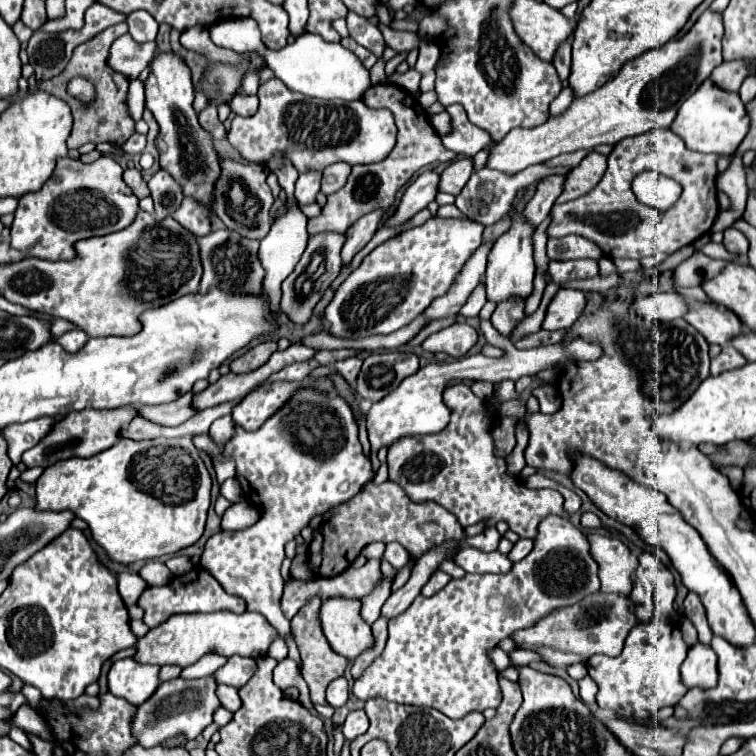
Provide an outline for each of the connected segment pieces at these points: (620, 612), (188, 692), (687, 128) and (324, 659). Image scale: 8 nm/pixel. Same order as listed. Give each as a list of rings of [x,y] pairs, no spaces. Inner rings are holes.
[[[596,592],[592,596],[586,596],[578,604],[562,608],[560,612],[542,618],[538,624],[516,632],[512,640],[518,644],[518,648],[532,648],[540,652],[542,660],[552,666],[570,666],[574,662],[584,662],[598,652],[618,656],[624,648],[628,632],[638,622],[636,616],[628,610],[628,604],[628,598]]]
[[[212,676],[198,678],[198,680],[174,678],[168,682],[162,682],[144,704],[136,706],[136,712],[130,722],[136,744],[140,744],[142,748],[152,748],[176,736],[194,740],[208,724],[212,724],[212,714],[220,706],[214,690],[216,690],[216,682]]]
[[[706,80],[680,108],[678,114],[670,126],[672,132],[676,132],[688,150],[702,152],[702,154],[724,154],[730,156],[740,146],[744,136],[750,130],[750,116],[746,112],[746,104],[740,100],[738,92],[724,92],[722,88],[716,88],[710,80]]]
[[[312,596],[308,598],[308,602],[298,610],[298,614],[292,618],[292,634],[294,634],[294,640],[298,644],[298,650],[300,650],[300,658],[302,658],[302,676],[310,688],[310,698],[314,704],[328,704],[326,700],[326,688],[328,684],[336,678],[336,676],[342,676],[346,666],[348,666],[348,660],[340,654],[336,654],[330,644],[326,642],[322,630],[320,630],[320,624],[316,620],[316,612],[320,608],[322,600],[320,596]]]

